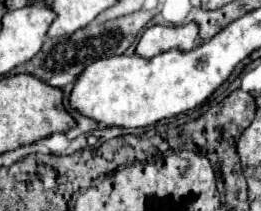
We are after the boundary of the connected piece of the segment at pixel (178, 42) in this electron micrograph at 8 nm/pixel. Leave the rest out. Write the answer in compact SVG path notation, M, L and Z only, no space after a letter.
M193 21L179 27L153 25L153 27L147 27L145 33L141 35L137 43L137 55L155 57L169 49L191 51L197 45L197 39L199 39L199 25Z

